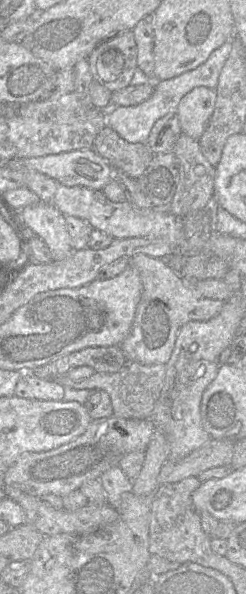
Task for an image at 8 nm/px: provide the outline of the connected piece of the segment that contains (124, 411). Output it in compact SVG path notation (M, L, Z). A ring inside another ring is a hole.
M127 362L120 371L115 373L95 372L85 379L72 380L67 374L55 378L65 387L75 389L101 389L107 392L111 399L113 416L124 419L149 419L155 403L161 393L166 374L165 364L143 365L138 362Z

